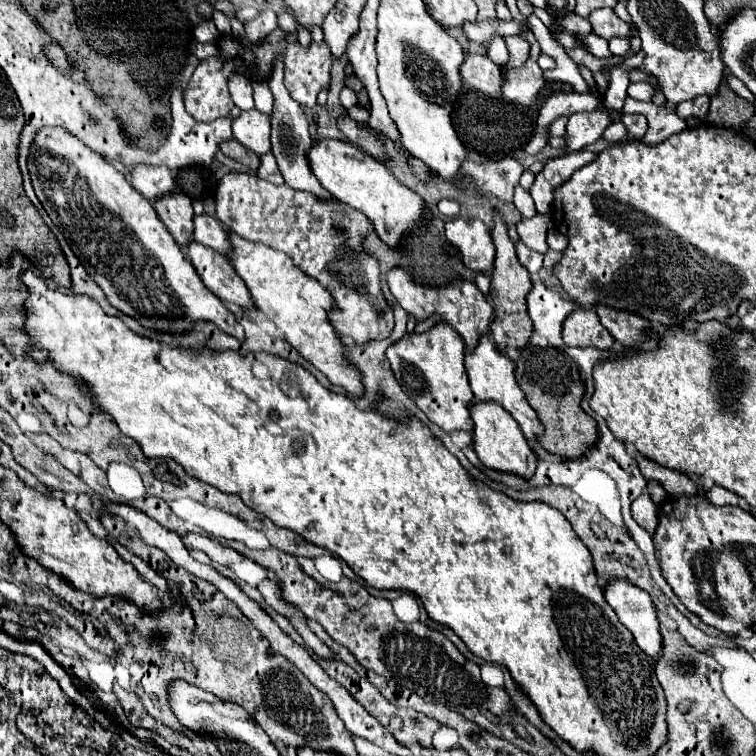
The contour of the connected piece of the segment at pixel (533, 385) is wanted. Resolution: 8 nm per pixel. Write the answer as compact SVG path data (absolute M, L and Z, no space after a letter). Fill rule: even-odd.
M530 339L528 345L520 349L514 375L516 383L526 395L526 401L532 405L540 417L540 423L544 425L544 433L536 439L536 443L548 453L556 453L564 459L582 457L596 443L598 431L596 421L580 407L584 385L578 367L564 353L564 345L536 345L536 341Z

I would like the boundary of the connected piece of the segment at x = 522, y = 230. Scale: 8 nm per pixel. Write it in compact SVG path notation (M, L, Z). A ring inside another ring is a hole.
M534 215L532 219L522 219L518 223L518 235L534 251L546 253L548 251L546 233L550 231L550 227L552 227L550 215Z

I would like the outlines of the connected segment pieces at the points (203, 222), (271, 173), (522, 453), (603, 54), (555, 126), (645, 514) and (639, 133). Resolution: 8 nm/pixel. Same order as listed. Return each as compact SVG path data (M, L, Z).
M202 213L202 215L194 215L194 241L198 241L200 245L206 245L210 249L216 249L218 253L228 253L230 245L228 245L228 233L226 229L220 225L220 221L216 221L214 217Z
M266 153L264 157L260 157L260 167L258 167L258 173L256 173L256 175L262 177L262 179L272 181L274 185L284 183L284 177L282 177L282 173L278 171L278 165L276 165L276 159L274 159L272 153Z
M472 401L470 417L474 421L472 449L486 467L516 473L524 479L530 479L534 475L536 453L532 453L532 447L528 441L524 441L524 433L520 433L520 427L516 421L512 421L512 417L508 417L508 411L502 405L492 405L492 401Z
M590 33L590 35L586 35L584 39L586 39L586 43L588 43L588 47L590 47L592 55L596 55L596 57L600 57L600 59L608 59L608 57L612 57L612 53L610 53L610 49L608 49L608 41L606 41L606 39L598 37L596 33Z
M560 117L560 119L556 119L556 121L548 127L548 139L552 139L552 137L564 137L567 122L567 117Z
M646 491L640 495L640 499L636 499L632 503L632 515L634 515L636 523L642 525L644 529L656 529L656 525L658 525L656 505L654 505L652 497Z
M623 114L622 123L626 125L626 129L628 131L628 140L641 139L648 129L648 121L642 114Z

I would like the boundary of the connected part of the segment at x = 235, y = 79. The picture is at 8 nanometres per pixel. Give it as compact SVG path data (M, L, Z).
M232 75L228 79L228 89L232 95L234 105L238 105L242 111L252 109L254 107L254 99L252 99L252 81L246 75Z

